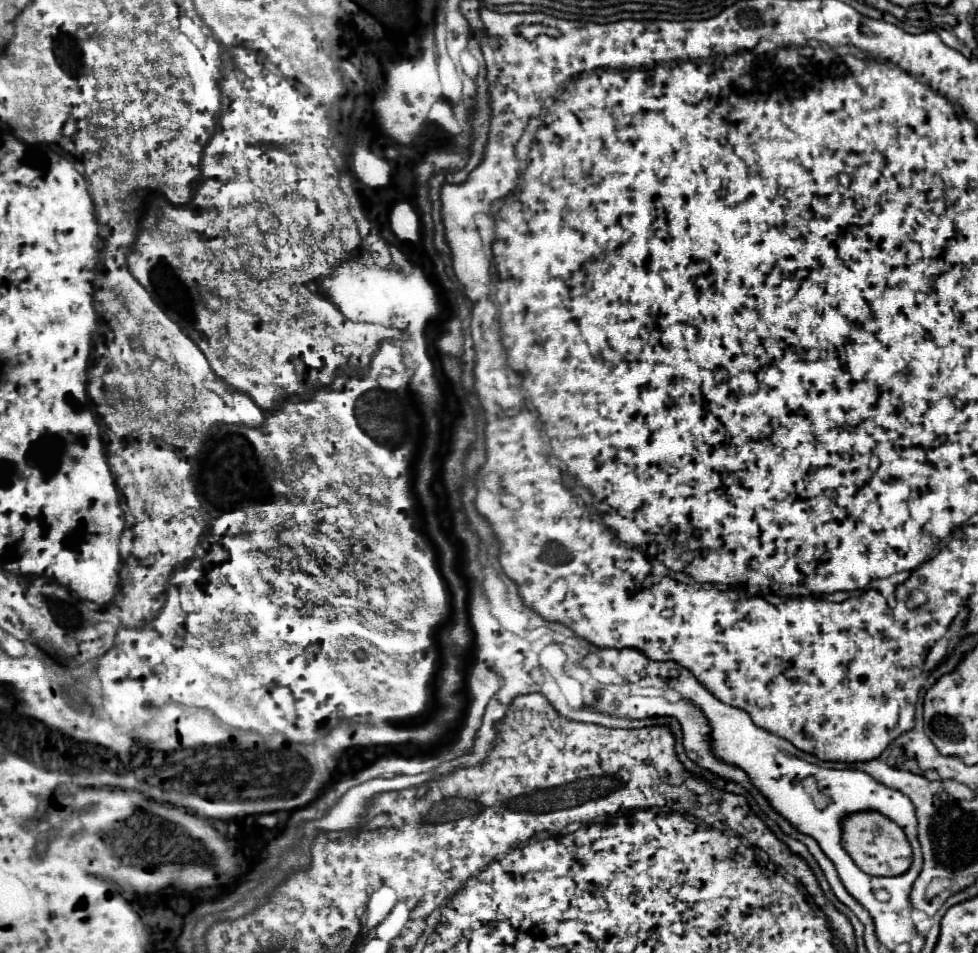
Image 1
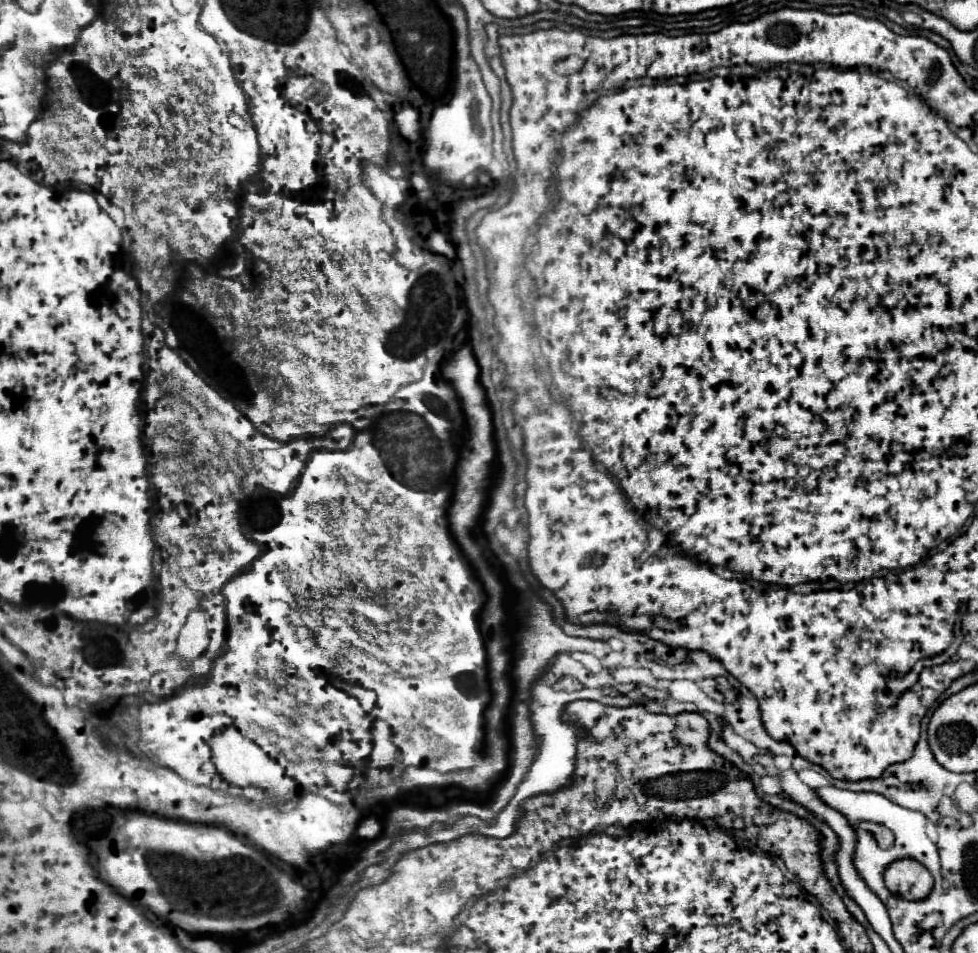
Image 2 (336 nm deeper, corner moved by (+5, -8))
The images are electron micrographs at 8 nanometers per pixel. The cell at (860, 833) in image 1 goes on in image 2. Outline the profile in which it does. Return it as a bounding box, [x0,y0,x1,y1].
[883,858,933,900]

